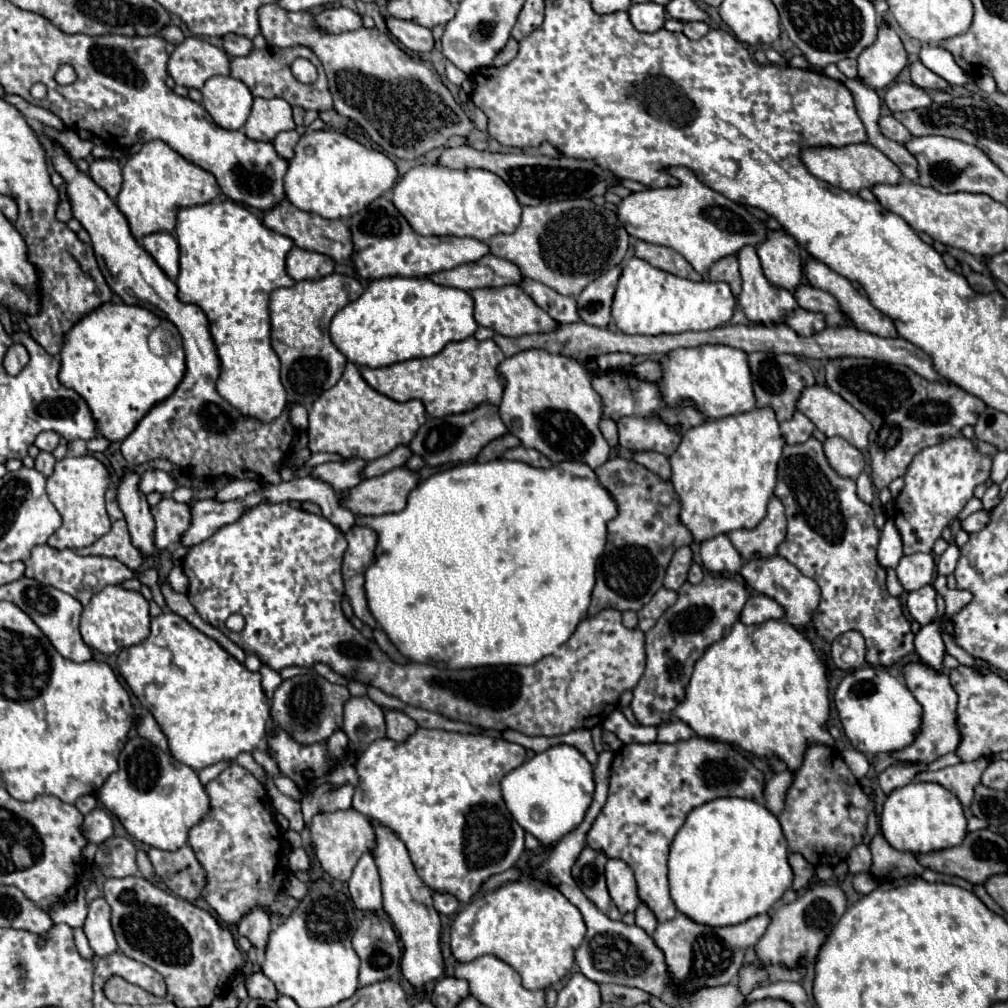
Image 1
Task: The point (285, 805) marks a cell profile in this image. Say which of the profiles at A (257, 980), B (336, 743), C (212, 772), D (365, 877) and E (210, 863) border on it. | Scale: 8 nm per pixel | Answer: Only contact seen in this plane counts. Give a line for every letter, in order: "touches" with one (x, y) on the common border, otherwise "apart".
A: apart
B: apart
C: apart
D: apart
E: touches (269, 798)

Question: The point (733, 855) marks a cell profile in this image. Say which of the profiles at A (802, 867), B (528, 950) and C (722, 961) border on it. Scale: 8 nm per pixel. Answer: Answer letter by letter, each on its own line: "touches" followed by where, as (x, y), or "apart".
A: touches (791, 869)
B: apart
C: touches (720, 926)

